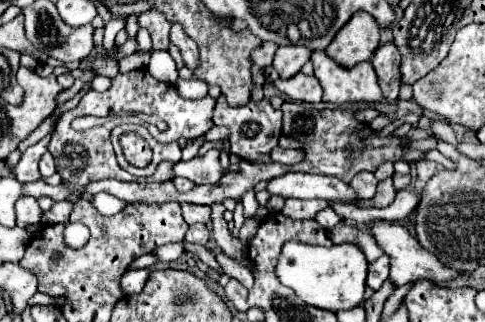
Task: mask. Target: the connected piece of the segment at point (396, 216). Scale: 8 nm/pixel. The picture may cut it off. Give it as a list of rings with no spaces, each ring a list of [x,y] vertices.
[[[398,191],[398,197],[394,199],[392,205],[382,207],[382,209],[370,209],[370,219],[382,219],[382,221],[400,221],[406,219],[412,209],[416,207],[416,195],[410,191]]]

